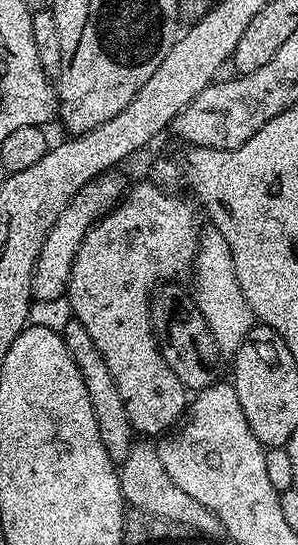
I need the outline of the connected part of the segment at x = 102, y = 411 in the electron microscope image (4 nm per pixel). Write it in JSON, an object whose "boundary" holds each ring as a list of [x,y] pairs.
{"boundary":[[[71,320],[60,333],[72,360],[76,360],[76,368],[80,368],[84,388],[88,388],[88,400],[92,400],[92,412],[96,412],[96,428],[100,428],[104,452],[108,452],[115,464],[120,464],[134,447],[136,431],[128,420],[128,412],[124,412],[124,400],[120,400],[120,392],[116,392],[116,380],[112,380],[112,372],[108,372],[108,364],[104,364],[104,356],[100,356],[96,344],[92,344],[92,336],[88,336],[84,324]]]}

